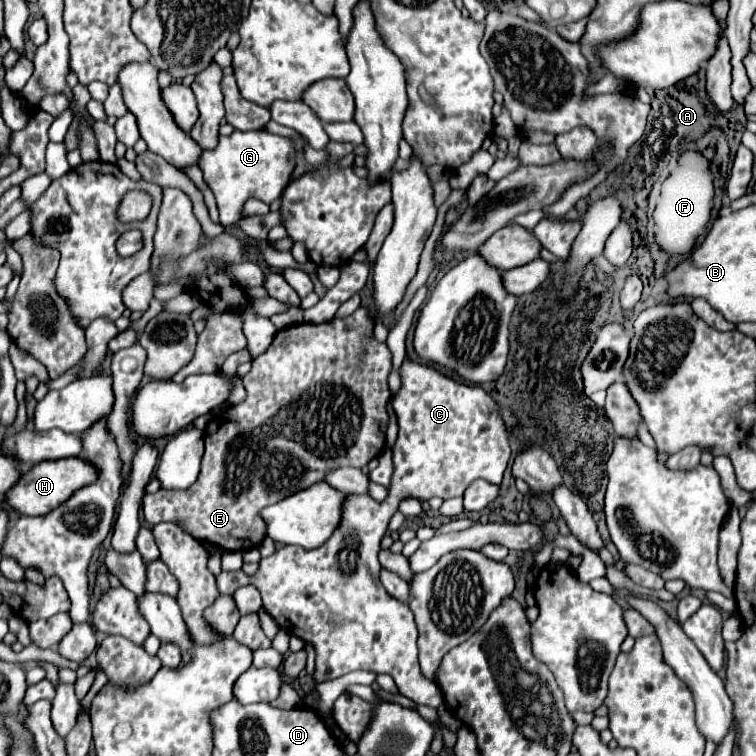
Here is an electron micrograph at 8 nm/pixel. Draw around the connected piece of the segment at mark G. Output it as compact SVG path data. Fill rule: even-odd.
M234 131L230 137L220 137L216 149L204 151L198 165L204 173L206 185L216 197L220 223L226 227L242 219L242 205L250 197L260 199L266 205L280 197L296 167L296 147L294 141L290 141L288 137L272 135L268 131Z

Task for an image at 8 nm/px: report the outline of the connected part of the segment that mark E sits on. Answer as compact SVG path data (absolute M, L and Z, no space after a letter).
M358 307L352 315L348 317L334 317L332 321L328 323L298 323L298 325L290 325L282 331L276 333L272 345L268 347L266 353L262 353L260 357L256 357L252 361L252 369L248 375L242 377L242 383L246 385L246 391L248 391L248 399L242 403L242 405L234 405L234 407L228 407L224 413L220 413L218 417L218 423L216 423L216 417L208 423L208 429L204 433L204 441L206 441L206 451L204 451L204 459L202 459L202 471L200 471L200 477L198 481L192 485L192 489L184 491L184 493L164 493L164 489L160 489L158 493L154 495L144 495L142 499L142 505L144 505L144 519L150 523L150 525L158 525L162 521L182 521L186 531L192 533L196 539L200 541L208 541L212 545L218 545L222 549L228 549L228 551L246 551L248 547L258 547L260 541L268 535L266 531L266 523L264 519L260 517L260 511L268 505L274 505L298 491L304 491L308 489L310 485L316 485L316 483L322 483L326 479L326 475L334 469L340 469L340 467L366 467L374 457L380 455L380 451L384 449L384 443L386 443L386 427L388 427L388 421L390 421L390 415L386 411L386 403L390 399L390 387L388 387L388 375L392 371L392 353L388 349L386 343L380 343L376 341L374 337L374 317L370 315L370 309L368 307Z

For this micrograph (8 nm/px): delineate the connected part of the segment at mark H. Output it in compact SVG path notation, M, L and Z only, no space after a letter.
M68 457L68 459L56 459L56 461L40 461L34 465L26 475L22 475L22 481L18 481L8 491L8 503L24 513L24 515L46 515L64 501L68 501L78 489L94 485L98 479L98 469L80 457Z

